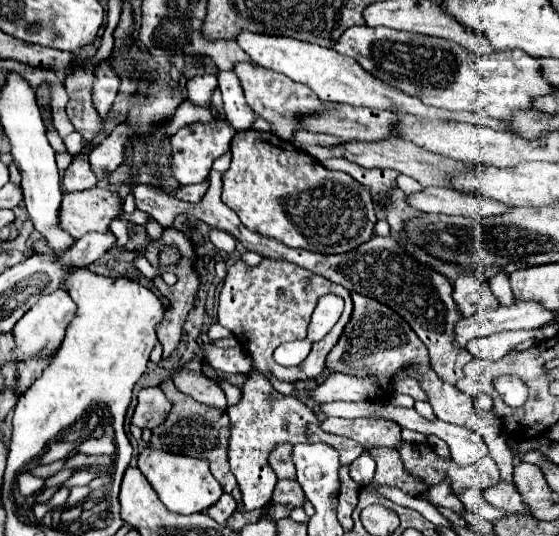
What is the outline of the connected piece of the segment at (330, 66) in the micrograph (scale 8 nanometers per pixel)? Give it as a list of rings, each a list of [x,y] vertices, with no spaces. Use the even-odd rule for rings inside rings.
[[[239,32],[237,44],[249,54],[253,62],[257,62],[263,68],[281,72],[289,76],[293,82],[307,84],[321,100],[331,102],[345,102],[351,106],[367,106],[367,108],[379,108],[379,110],[395,110],[395,112],[409,112],[419,118],[439,118],[439,120],[459,120],[459,122],[471,122],[479,126],[489,126],[493,130],[507,130],[507,124],[503,120],[495,120],[487,116],[485,112],[449,112],[439,110],[433,106],[425,106],[419,98],[413,98],[391,84],[385,84],[365,72],[353,58],[337,54],[333,48],[321,48],[317,44],[293,40],[287,36],[265,36],[259,32]]]

